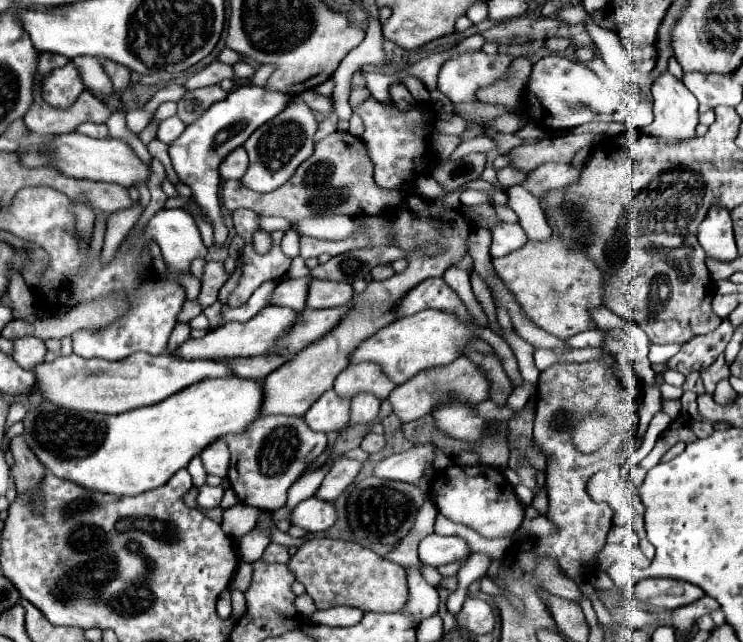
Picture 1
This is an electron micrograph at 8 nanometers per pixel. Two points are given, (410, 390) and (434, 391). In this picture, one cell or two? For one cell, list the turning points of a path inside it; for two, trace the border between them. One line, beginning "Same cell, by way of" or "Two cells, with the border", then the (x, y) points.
Same cell, by way of (429, 384)

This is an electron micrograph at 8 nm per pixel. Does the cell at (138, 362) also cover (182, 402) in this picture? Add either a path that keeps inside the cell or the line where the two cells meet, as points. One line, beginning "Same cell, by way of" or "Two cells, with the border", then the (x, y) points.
Two cells, with the border (146, 407), (160, 403), (171, 395), (176, 395), (179, 391), (185, 390), (185, 387), (201, 382)

